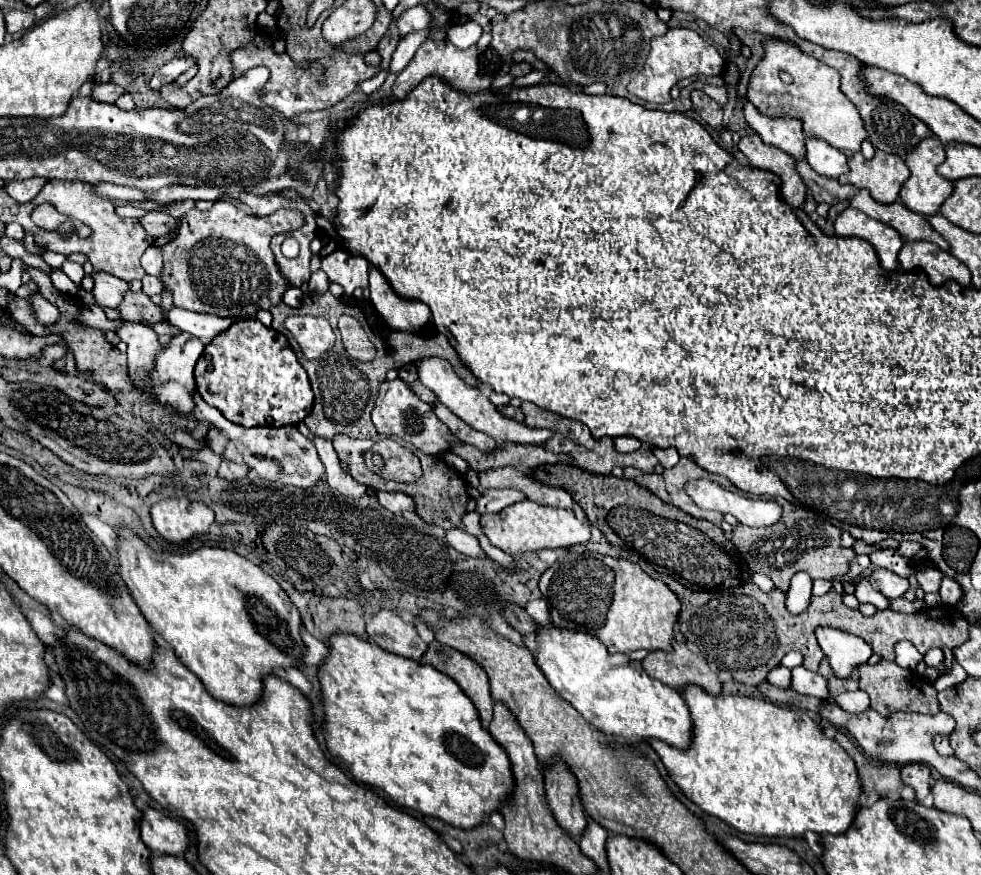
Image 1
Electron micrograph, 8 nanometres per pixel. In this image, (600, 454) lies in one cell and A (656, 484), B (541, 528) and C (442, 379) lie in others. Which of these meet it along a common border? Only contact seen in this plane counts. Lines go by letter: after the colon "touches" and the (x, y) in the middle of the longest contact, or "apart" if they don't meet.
A: touches (639, 469)
B: apart
C: touches (540, 427)

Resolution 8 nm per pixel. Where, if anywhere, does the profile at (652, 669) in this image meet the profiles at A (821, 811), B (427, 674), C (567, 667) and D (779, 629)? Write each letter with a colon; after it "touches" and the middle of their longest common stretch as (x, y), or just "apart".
A: touches (701, 687)
B: apart
C: touches (658, 679)
D: touches (706, 660)

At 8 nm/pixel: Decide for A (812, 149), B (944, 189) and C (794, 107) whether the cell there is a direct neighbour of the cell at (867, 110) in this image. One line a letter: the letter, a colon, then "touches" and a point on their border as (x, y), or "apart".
A: apart
B: touches (917, 145)
C: touches (841, 89)

